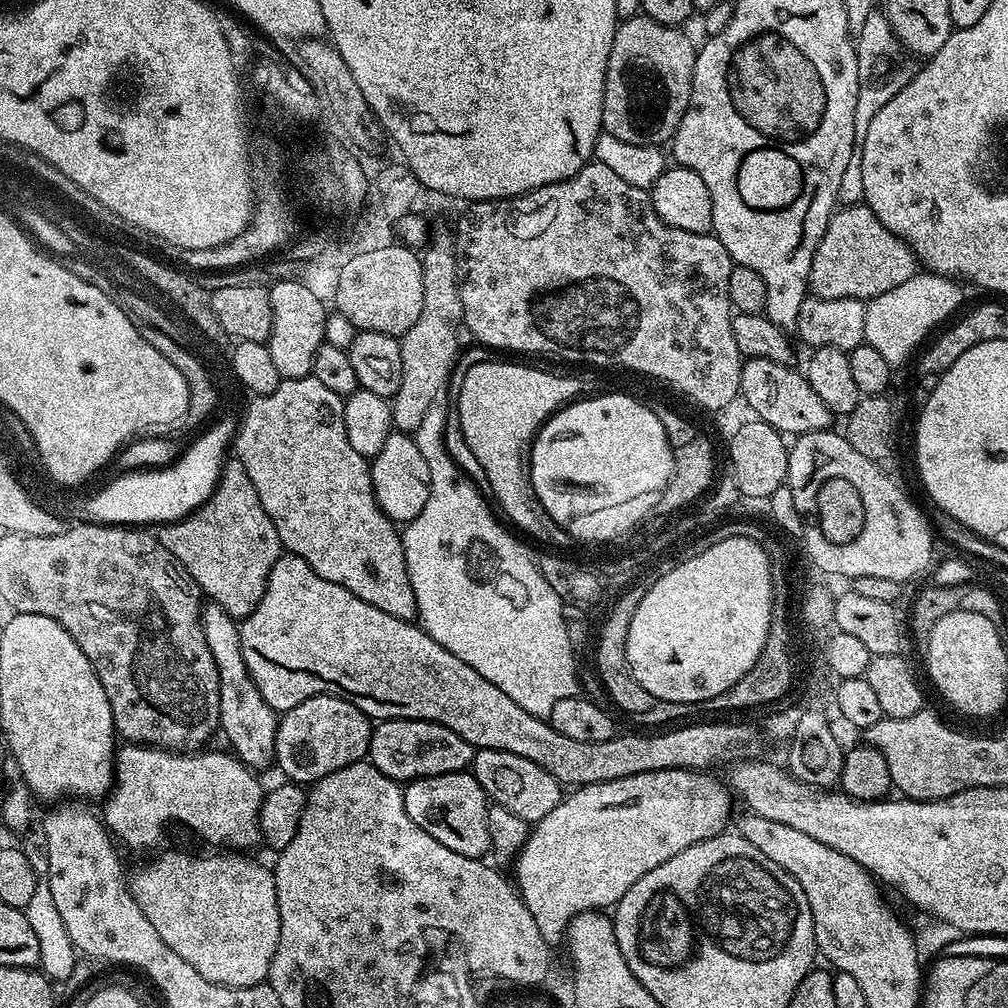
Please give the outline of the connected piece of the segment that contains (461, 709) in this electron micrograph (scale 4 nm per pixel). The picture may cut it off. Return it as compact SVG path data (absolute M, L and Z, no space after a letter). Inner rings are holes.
M281 554L276 559L270 570L266 594L262 594L262 602L258 602L258 606L254 606L254 610L245 620L239 621L239 626L242 658L246 658L246 670L250 670L250 678L254 682L254 686L258 686L258 694L262 694L262 698L266 700L266 706L270 706L277 714L288 712L294 706L298 706L298 702L306 702L306 698L337 696L354 706L358 706L358 710L362 710L376 722L382 720L434 722L438 726L446 726L446 730L454 730L454 734L458 734L458 738L466 738L466 742L470 742L473 749L506 750L510 754L530 758L530 762L542 766L542 770L546 770L546 774L553 776L562 786L614 782L618 778L630 778L630 774L642 774L650 770L666 770L667 768L712 770L715 764L728 766L733 762L749 759L753 755L752 747L756 744L755 734L744 724L688 724L685 728L676 728L673 732L660 732L657 736L623 736L623 734L617 734L602 742L582 742L574 738L566 738L566 734L558 734L558 730L554 730L554 726L549 724L545 717L535 716L526 710L522 710L522 706L518 706L518 702L512 701L508 695L502 694L502 690L498 690L498 686L494 686L494 682L486 682L486 678L482 678L482 674L478 674L478 670L474 670L474 666L466 666L466 662L462 662L462 658L454 658L454 654L450 654L450 650L446 650L446 646L438 646L438 642L434 642L434 638L430 638L430 634L425 632L419 623L394 618L394 614L385 614L384 611L378 610L378 606L370 606L370 602L362 602L362 598L350 594L350 590L346 590L334 582L326 582L326 578L314 574L314 570L310 570L310 566L305 560L291 554Z

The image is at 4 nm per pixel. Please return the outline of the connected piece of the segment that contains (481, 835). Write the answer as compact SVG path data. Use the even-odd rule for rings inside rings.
M471 771L451 772L441 776L427 776L409 780L403 785L404 809L430 838L438 838L442 846L454 854L483 857L492 847L488 829L490 801Z

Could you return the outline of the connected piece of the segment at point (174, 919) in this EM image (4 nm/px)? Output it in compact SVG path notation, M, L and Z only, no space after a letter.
M161 851L161 852L160 852L160 853L159 853L159 854L156 854L156 855L160 855L160 854L161 854L161 856L156 856L156 857L154 857L154 858L153 858L153 860L152 860L152 861L150 861L150 862L149 862L149 864L144 864L144 865L142 865L142 866L141 866L141 868L140 868L140 869L138 869L138 870L137 870L137 872L136 872L136 873L134 873L134 874L133 874L133 876L132 876L132 873L131 873L131 876L130 876L130 887L131 887L131 889L132 889L132 896L133 896L133 898L135 898L135 900L136 900L136 904L137 904L137 906L138 906L138 907L139 907L139 908L140 908L140 909L141 909L141 910L142 910L142 914L146 914L146 918L150 918L150 926L154 926L154 930L158 930L158 938L162 938L162 942L166 942L166 946L170 946L170 950L174 950L174 954L178 954L178 958L182 958L182 962L190 962L190 966L194 966L194 970L198 970L198 974L202 974L202 978L206 978L206 979L207 979L207 980L209 980L209 981L210 981L210 982L214 982L214 983L215 983L215 984L221 984L221 985L222 985L222 986L226 986L226 987L227 987L227 988L249 988L249 987L250 987L250 986L254 986L254 985L255 985L255 984L262 984L262 983L265 983L265 981L267 981L267 979L268 979L268 971L269 971L269 970L270 970L270 962L271 962L271 961L272 961L272 959L273 959L273 958L274 958L274 950L278 950L278 934L279 934L279 933L280 933L280 919L279 919L279 918L278 918L278 894L277 894L277 893L276 893L276 877L275 877L275 875L273 875L273 873L272 873L272 872L271 872L271 871L269 871L269 869L268 869L268 872L267 872L267 870L266 870L266 869L264 869L264 868L263 868L263 866L262 866L262 865L260 865L260 864L259 864L259 862L258 862L258 861L256 861L256 860L251 860L251 858L250 858L250 857L248 857L248 856L251 856L251 855L248 855L248 854L212 854L212 855L216 855L216 856L187 856L187 854L186 854L186 853L184 853L184 852L164 852L164 853L163 853L163 852L164 852L164 851Z

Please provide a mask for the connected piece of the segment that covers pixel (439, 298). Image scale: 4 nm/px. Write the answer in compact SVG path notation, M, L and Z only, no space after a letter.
M433 227L430 232L430 239L420 256L420 261L422 262L422 314L418 314L418 322L414 322L414 326L410 326L410 330L406 330L406 334L399 337L400 349L402 350L402 386L398 386L396 395L390 400L393 429L409 434L415 433L416 427L420 425L426 414L426 410L437 403L436 395L443 390L444 383L446 385L449 383L452 368L456 365L457 355L462 348L456 335L462 332L464 323L453 233L449 229L447 232L444 228Z

